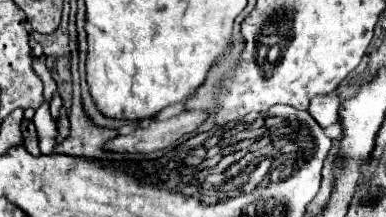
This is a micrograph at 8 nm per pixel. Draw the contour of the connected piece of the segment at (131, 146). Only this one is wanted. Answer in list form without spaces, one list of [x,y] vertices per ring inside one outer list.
[[[182,112],[166,122],[152,120],[146,128],[136,128],[126,136],[118,136],[106,144],[108,150],[114,152],[154,152],[170,146],[182,136],[194,132],[202,122],[204,112]]]

